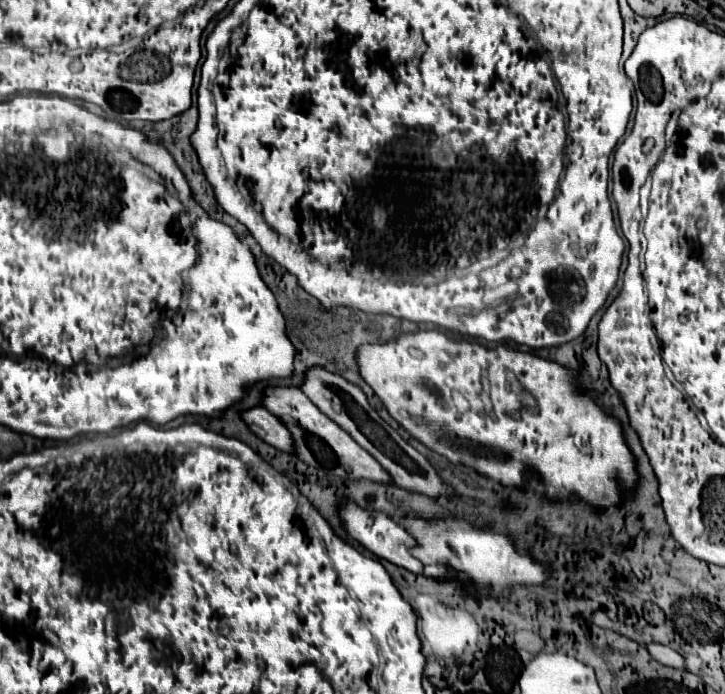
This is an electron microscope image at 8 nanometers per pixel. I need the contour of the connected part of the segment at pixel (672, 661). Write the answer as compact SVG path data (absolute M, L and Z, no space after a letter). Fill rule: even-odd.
M649 645L649 653L659 661L659 663L663 663L663 665L667 665L667 667L673 667L673 669L687 669L685 667L685 661L683 661L683 657L677 653L677 651L673 651L673 649L669 649L669 647L665 647L665 645Z

